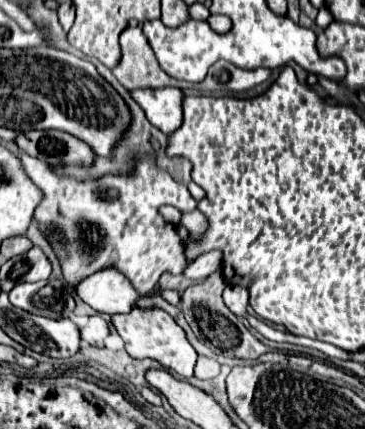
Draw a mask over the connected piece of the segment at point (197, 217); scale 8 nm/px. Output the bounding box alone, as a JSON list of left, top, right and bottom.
[181,209,207,237]

